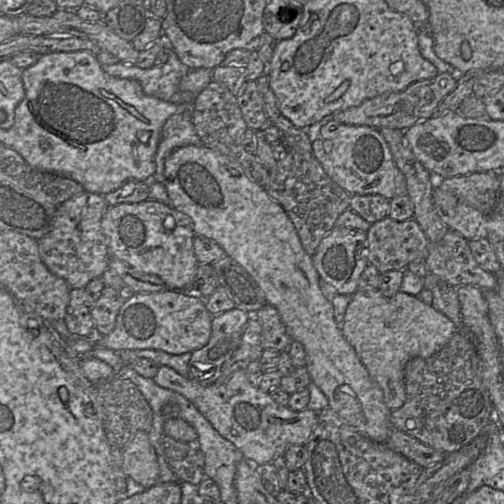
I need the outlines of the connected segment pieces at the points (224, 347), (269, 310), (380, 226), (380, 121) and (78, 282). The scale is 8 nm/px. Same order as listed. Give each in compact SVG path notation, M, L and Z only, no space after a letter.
M237 308L213 316L211 336L208 343L204 347L192 352L189 362L188 378L201 385L214 384L221 375L223 364L232 357L239 347L248 321L247 312Z
M265 304L257 311L257 319L262 326L261 344L263 349L280 352L288 350L293 339L287 333L277 309L270 304Z
M384 219L370 225L367 235L366 259L380 274L392 270L404 270L413 261L425 261L429 241L421 227L414 219L395 221Z
M439 73L437 76L420 80L401 92L391 92L367 99L360 105L334 113L331 119L347 125L363 125L377 130L383 128L405 131L414 124L434 115L442 100L455 88L457 75Z
M84 191L59 205L51 230L37 240L40 257L54 275L63 278L72 289L84 288L91 280L99 278L109 267L110 252L102 230L102 217L109 205L100 194Z

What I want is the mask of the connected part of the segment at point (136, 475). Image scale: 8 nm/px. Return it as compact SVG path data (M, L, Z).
M147 432L136 433L122 459L123 472L146 489L159 483L159 464Z

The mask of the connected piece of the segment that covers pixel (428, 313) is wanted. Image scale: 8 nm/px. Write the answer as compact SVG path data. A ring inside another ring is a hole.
M357 290L347 307L341 331L371 379L382 389L386 406L395 411L406 400L404 369L408 361L414 357L433 356L459 329L443 313L417 296L398 291L386 297L380 290Z

